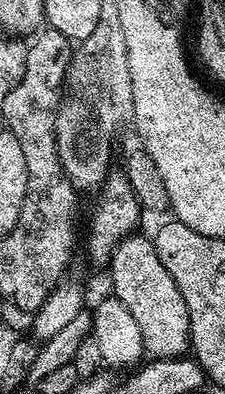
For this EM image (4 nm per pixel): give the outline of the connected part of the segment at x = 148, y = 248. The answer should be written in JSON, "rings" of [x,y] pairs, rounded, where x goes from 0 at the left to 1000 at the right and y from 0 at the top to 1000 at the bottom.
{"rings":[[[587,591],[538,609],[493,647],[484,690],[511,726],[502,749],[591,794],[627,835],[636,888],[671,911],[791,911],[836,898],[849,876],[840,784],[822,784],[804,734],[787,734],[769,703],[751,703],[751,683],[716,673],[684,614],[618,594]]]}

